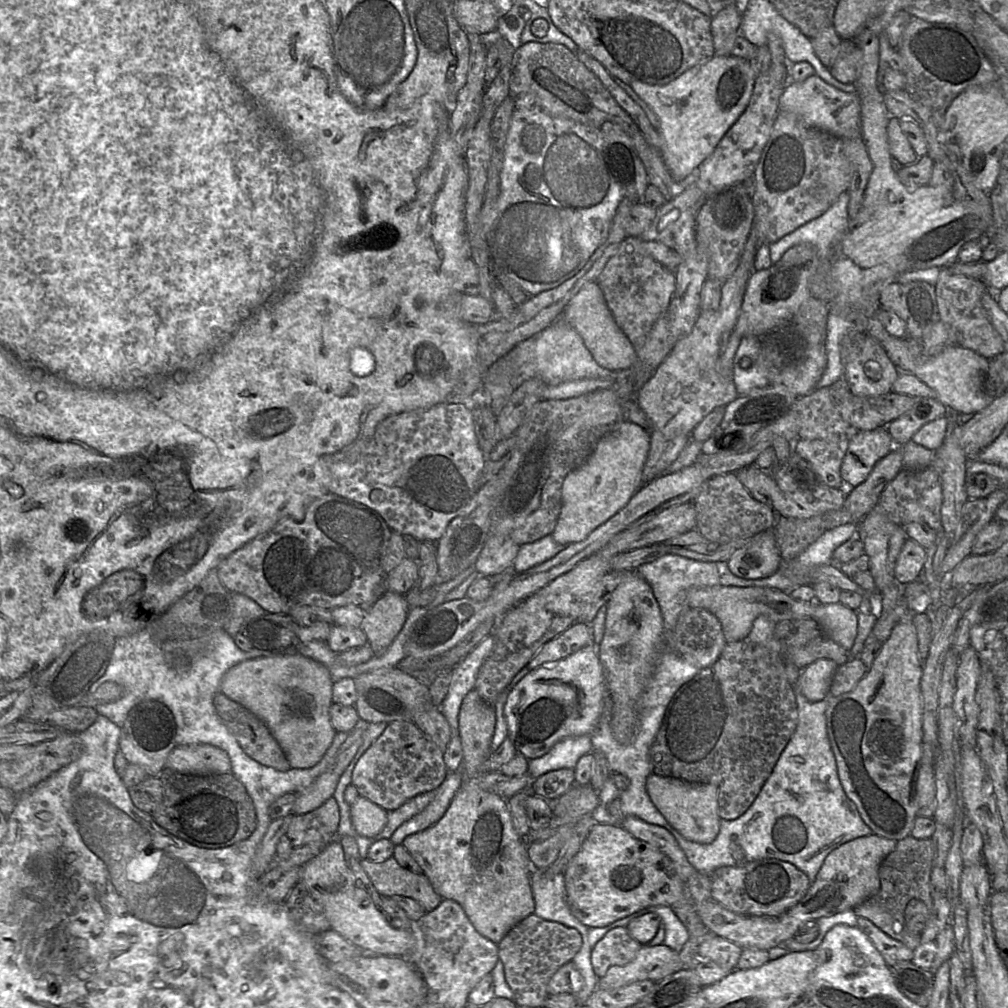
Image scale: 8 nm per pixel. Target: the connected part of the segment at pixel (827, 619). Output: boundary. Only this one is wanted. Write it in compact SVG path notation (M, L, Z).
M842 603L820 604L814 618L823 632L849 651L857 635L857 612Z

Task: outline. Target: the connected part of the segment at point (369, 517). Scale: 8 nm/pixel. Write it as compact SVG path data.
M330 492L313 500L302 520L282 518L270 531L228 555L215 569L219 580L230 592L249 597L269 613L285 615L297 606L332 610L354 605L365 610L370 608L384 591L387 574L382 564L391 531L384 519L371 508Z

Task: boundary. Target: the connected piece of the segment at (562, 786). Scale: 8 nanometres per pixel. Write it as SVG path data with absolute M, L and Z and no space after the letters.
M562 768L547 772L534 779L530 790L539 797L552 800L566 793L574 783L574 769Z

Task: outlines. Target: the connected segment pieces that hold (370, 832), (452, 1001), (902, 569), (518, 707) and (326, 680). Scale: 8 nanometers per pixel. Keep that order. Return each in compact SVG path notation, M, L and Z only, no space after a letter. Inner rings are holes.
M361 795L350 804L352 825L364 837L377 836L387 824L387 814L384 808Z
M451 899L441 903L418 921L412 932L415 938L410 961L427 984L426 1002L449 1007L463 1007L483 976L496 965L498 945L482 936L472 925L463 907Z
M907 538L898 556L894 574L901 585L906 585L921 575L926 562L926 549L913 539Z
M593 643L574 654L530 670L511 690L504 705L508 737L526 759L539 758L566 737L591 735L606 691L603 666Z
M297 652L258 657L231 667L222 677L220 691L258 717L282 748L291 768L315 766L330 747L336 731L330 720L334 681L328 667Z

